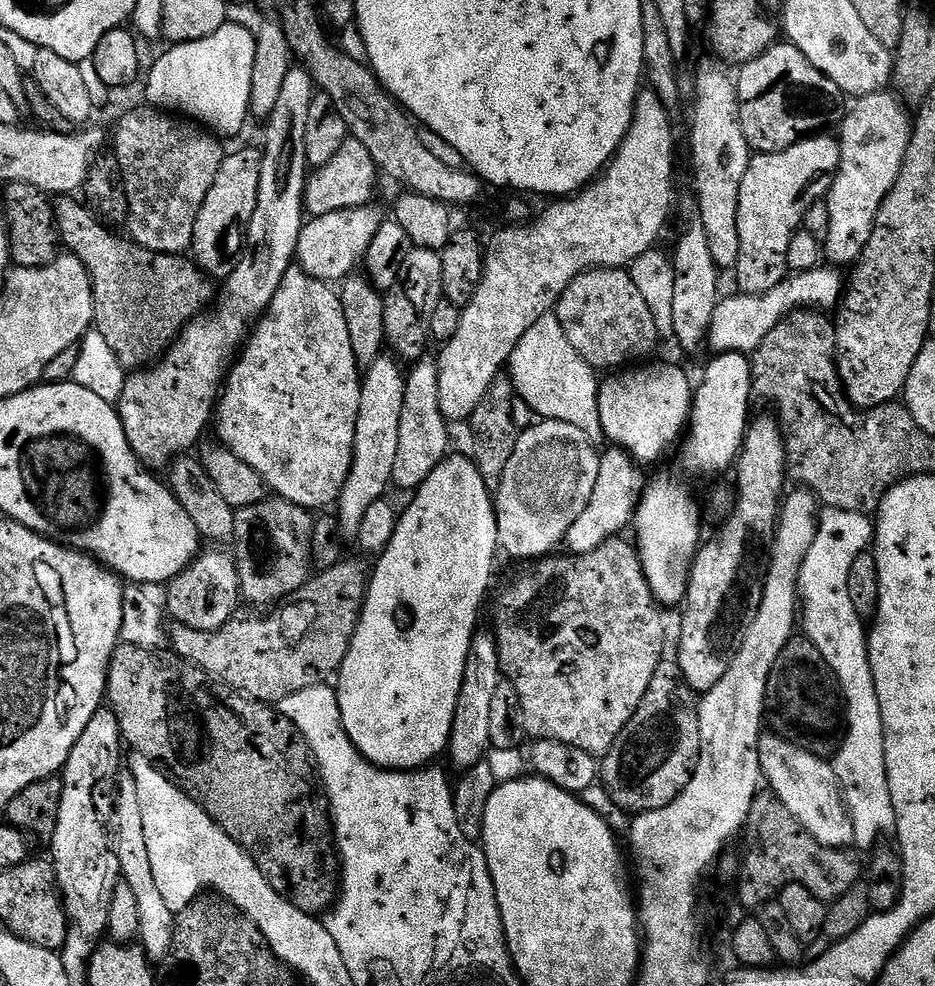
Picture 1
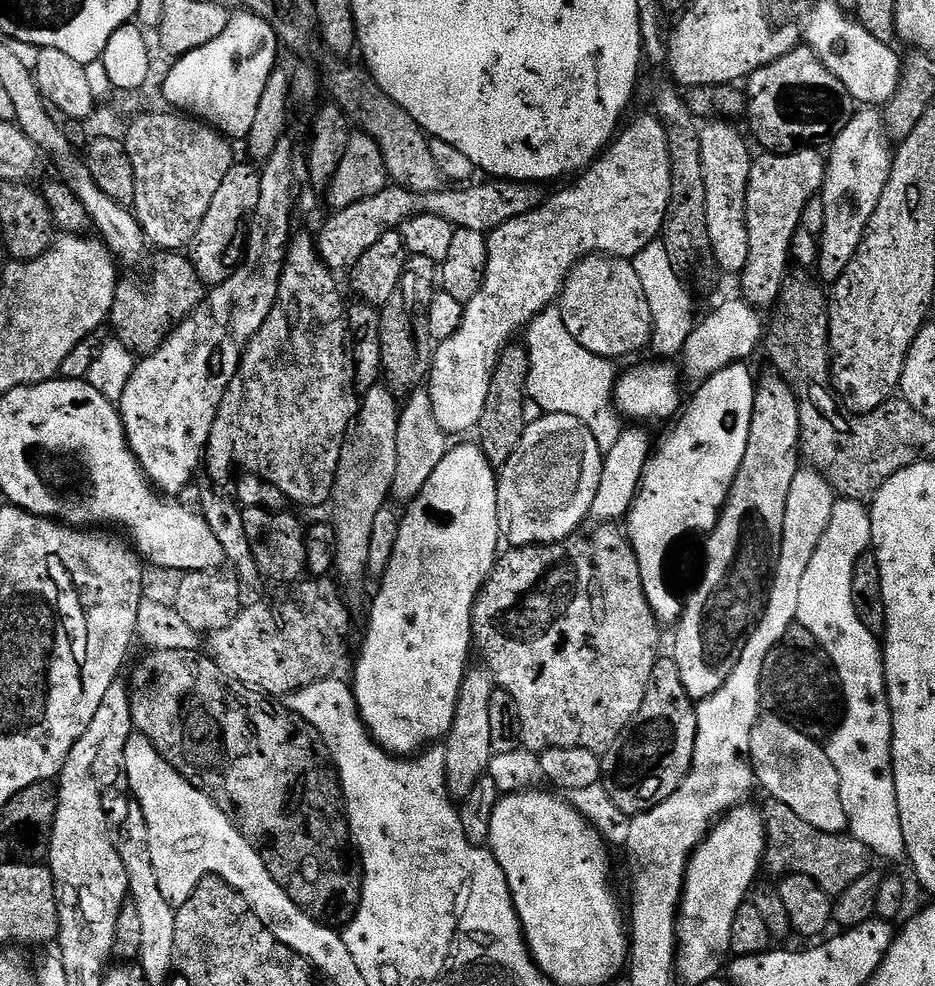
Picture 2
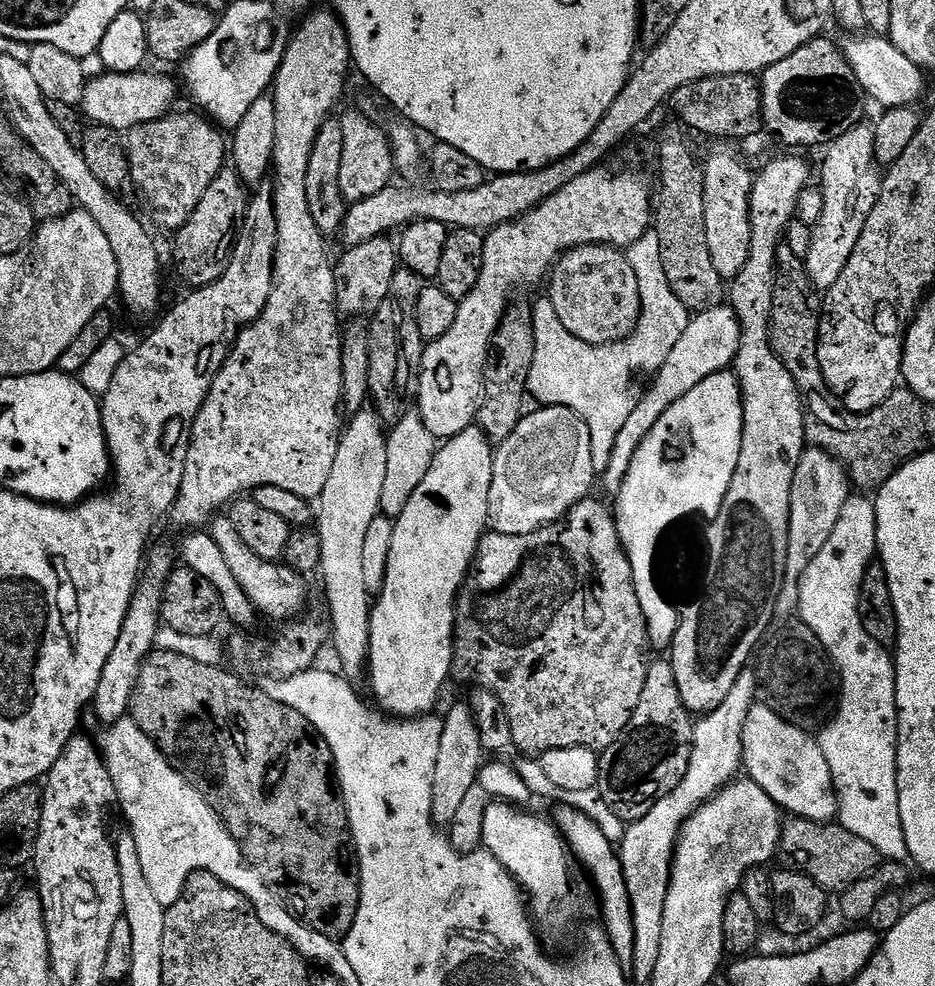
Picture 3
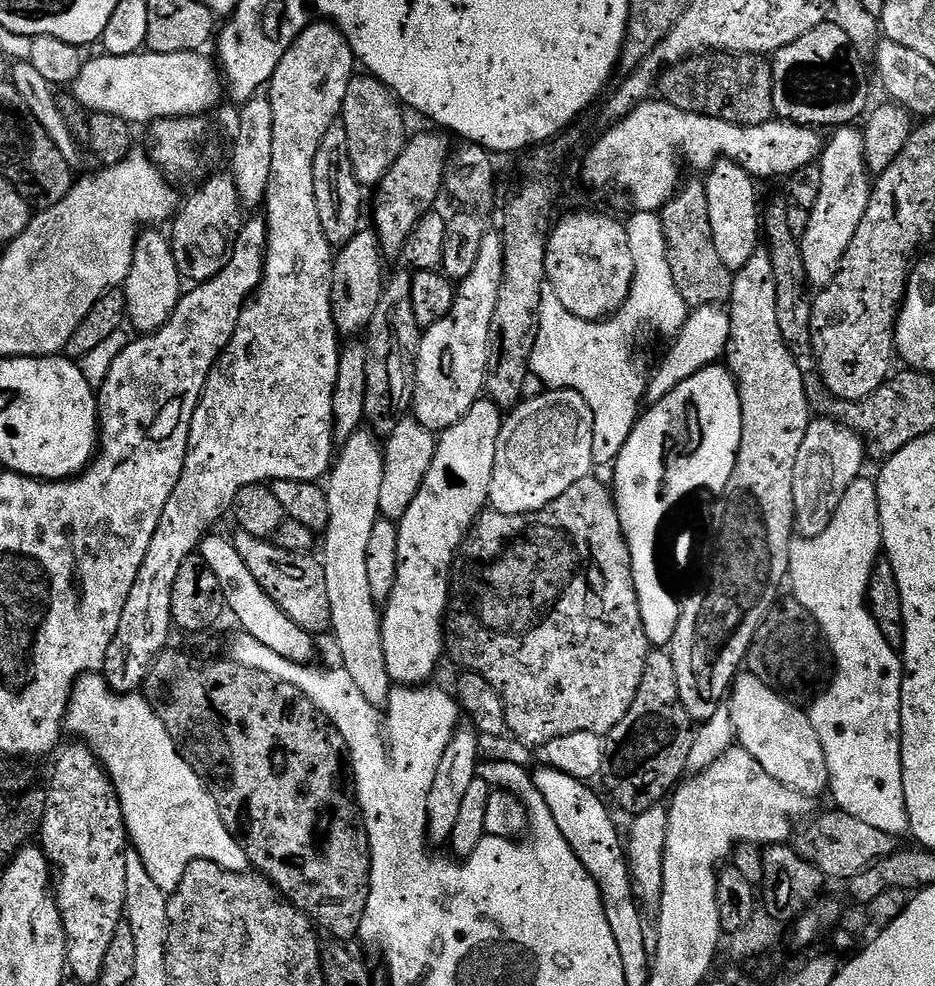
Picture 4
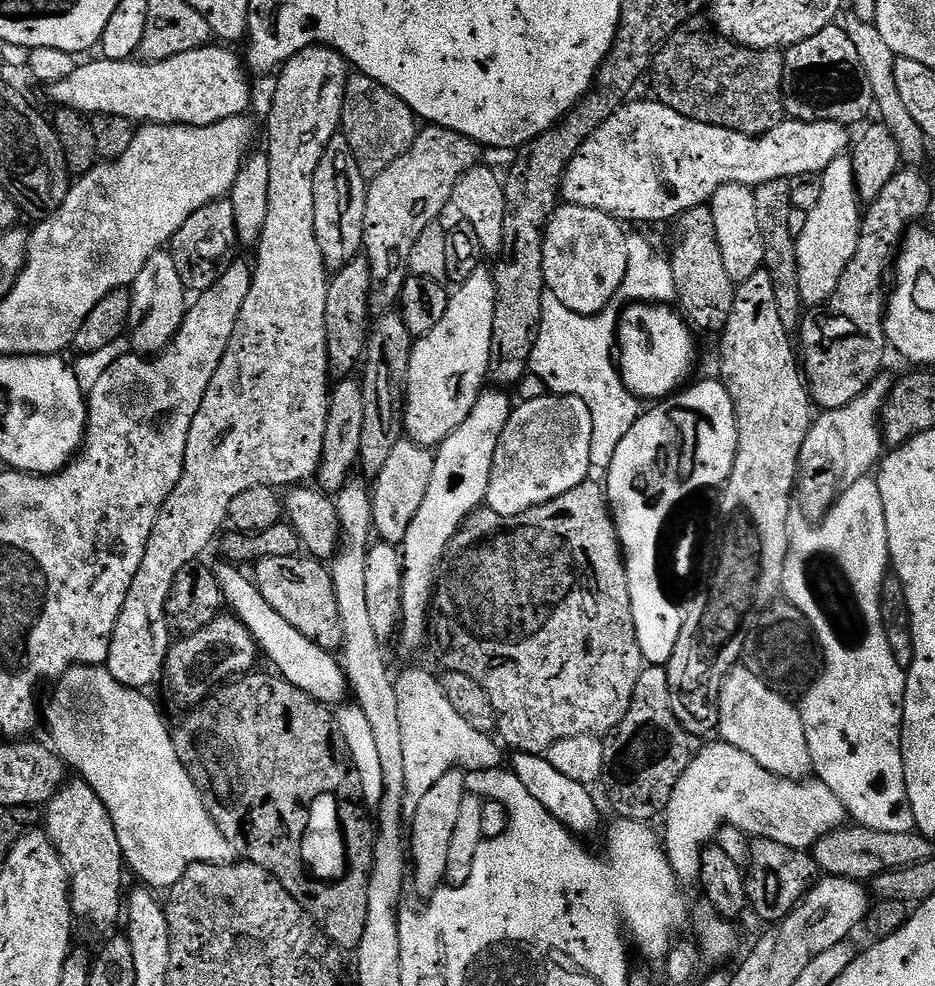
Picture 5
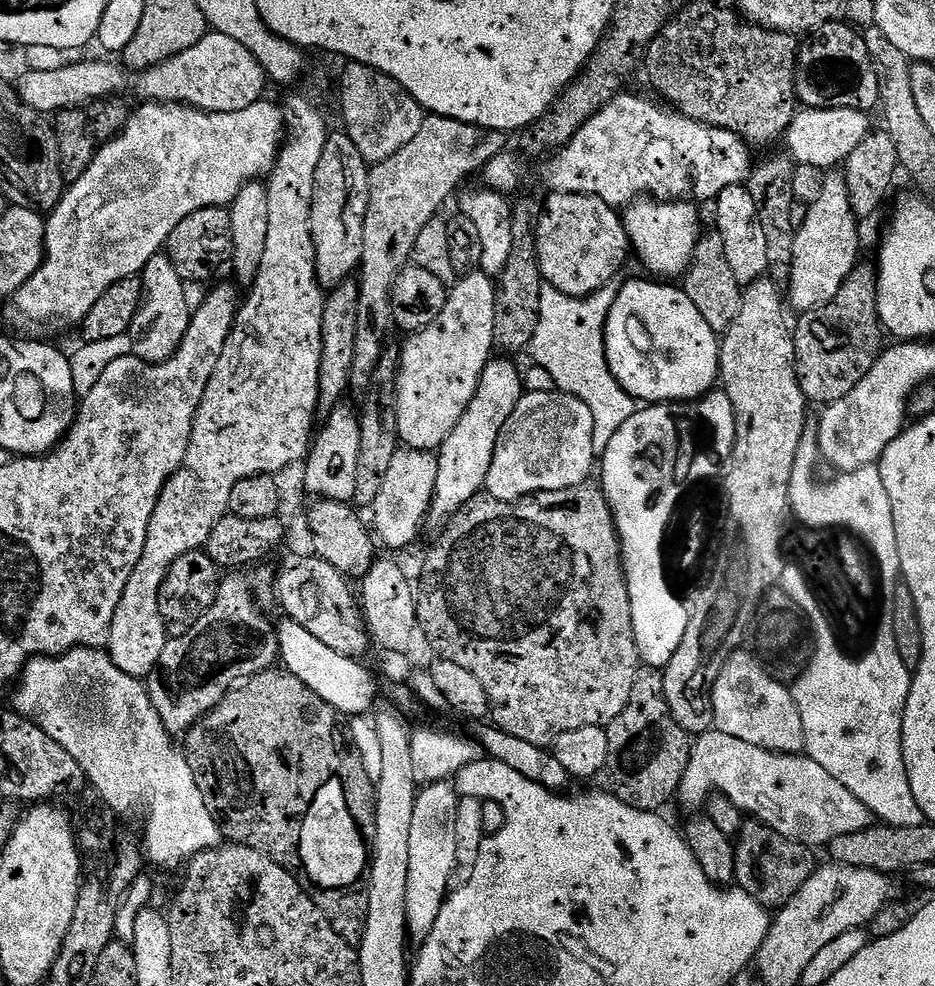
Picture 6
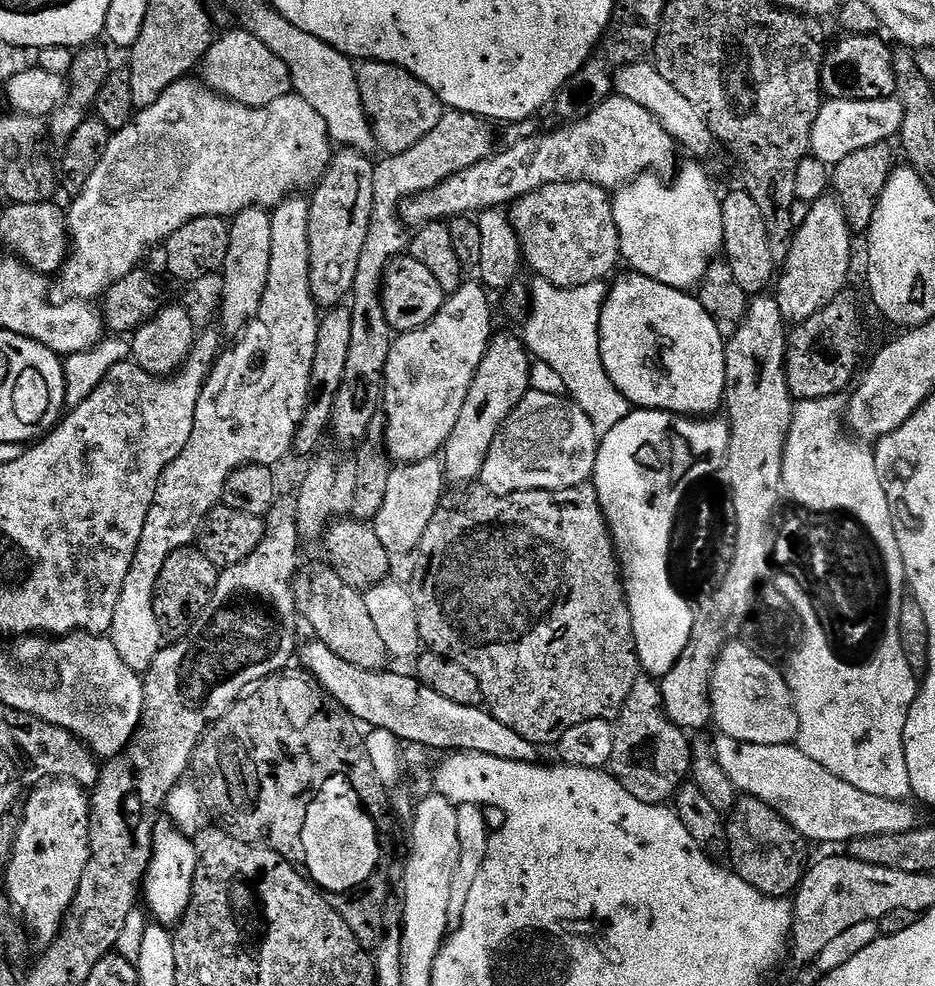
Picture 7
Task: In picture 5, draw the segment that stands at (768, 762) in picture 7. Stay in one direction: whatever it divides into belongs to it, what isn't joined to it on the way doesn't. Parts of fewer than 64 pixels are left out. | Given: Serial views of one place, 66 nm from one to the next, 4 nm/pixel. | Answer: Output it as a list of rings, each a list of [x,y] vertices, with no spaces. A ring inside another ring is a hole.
[[[723,742],[715,743],[706,745],[701,752],[699,749],[693,755],[690,766],[686,766],[682,778],[678,778],[678,786],[674,786],[674,794],[670,794],[670,802],[662,813],[662,843],[677,880],[699,881],[700,855],[715,841],[723,824],[738,826],[738,830],[747,832],[749,837],[782,842],[782,846],[801,850],[811,849],[816,841],[830,834],[835,828],[845,827],[847,820],[844,819],[848,816],[847,810],[844,809],[845,801],[837,789],[837,793],[832,789],[835,787],[831,783],[819,778],[785,780],[783,776],[775,776],[770,770],[754,762],[750,754]]]

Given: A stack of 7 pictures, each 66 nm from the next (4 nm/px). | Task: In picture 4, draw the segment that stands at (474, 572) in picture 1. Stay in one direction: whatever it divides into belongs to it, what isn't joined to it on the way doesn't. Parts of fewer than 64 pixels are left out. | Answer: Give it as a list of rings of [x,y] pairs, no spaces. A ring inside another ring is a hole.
[[[481,398],[474,402],[474,406],[468,411],[468,414],[460,419],[455,426],[448,428],[438,440],[436,453],[432,459],[430,470],[414,498],[410,502],[410,510],[400,521],[396,533],[398,534],[398,570],[394,578],[394,590],[387,604],[382,608],[382,619],[380,629],[382,630],[382,650],[384,651],[384,662],[388,671],[389,681],[396,686],[424,686],[429,683],[428,680],[436,672],[436,667],[440,664],[440,655],[443,657],[446,652],[446,613],[450,608],[450,577],[454,571],[454,565],[458,559],[458,553],[463,549],[465,540],[468,539],[475,523],[480,519],[480,513],[485,511],[488,504],[488,491],[490,490],[490,478],[494,474],[494,454],[496,453],[496,444],[500,441],[502,427],[500,428],[501,411],[487,398]]]

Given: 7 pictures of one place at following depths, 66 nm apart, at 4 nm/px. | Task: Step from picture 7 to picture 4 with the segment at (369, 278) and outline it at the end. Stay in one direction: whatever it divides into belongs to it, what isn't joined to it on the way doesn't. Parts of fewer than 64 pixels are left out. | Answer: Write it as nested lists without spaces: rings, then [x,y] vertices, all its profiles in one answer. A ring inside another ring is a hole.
[[[439,131],[424,132],[407,141],[401,156],[392,165],[384,180],[375,189],[376,193],[376,228],[374,235],[378,247],[385,257],[399,257],[403,253],[406,242],[412,237],[416,223],[429,215],[439,198],[440,192],[446,188],[446,173],[450,163],[447,135]]]

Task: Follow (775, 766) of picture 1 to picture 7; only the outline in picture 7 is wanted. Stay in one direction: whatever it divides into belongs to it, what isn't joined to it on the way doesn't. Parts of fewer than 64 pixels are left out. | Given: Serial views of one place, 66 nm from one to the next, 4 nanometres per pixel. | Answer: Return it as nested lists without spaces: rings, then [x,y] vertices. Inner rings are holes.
[[[733,642],[726,645],[722,650],[722,654],[718,658],[716,663],[716,669],[712,675],[712,719],[715,727],[720,727],[719,731],[725,736],[730,738],[738,738],[742,742],[754,742],[755,744],[761,744],[762,746],[774,746],[775,744],[792,744],[796,739],[798,730],[800,729],[800,723],[796,717],[796,708],[792,704],[792,692],[788,689],[788,682],[783,671],[780,672],[776,669],[777,665],[771,660],[764,659],[763,655],[759,651],[756,652],[752,648],[747,648],[746,645],[740,644],[741,642]]]

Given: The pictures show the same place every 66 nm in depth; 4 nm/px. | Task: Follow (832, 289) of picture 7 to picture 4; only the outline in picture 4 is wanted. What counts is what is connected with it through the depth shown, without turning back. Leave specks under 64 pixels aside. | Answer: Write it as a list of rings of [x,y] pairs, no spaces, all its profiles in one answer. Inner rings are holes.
[[[859,127],[835,129],[832,141],[823,145],[818,157],[818,202],[808,213],[806,234],[800,239],[800,249],[809,285],[823,290],[838,274],[842,258],[854,242],[854,234],[866,214],[866,206],[872,197],[873,181],[864,157],[864,133]]]

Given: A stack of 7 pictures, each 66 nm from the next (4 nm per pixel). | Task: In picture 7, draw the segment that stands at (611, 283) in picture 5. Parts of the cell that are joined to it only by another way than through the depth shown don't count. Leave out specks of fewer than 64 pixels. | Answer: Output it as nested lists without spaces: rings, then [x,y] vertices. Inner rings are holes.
[[[567,180],[542,186],[511,205],[507,218],[520,240],[521,253],[552,252],[550,279],[559,288],[577,288],[595,280],[607,281],[617,271],[616,263],[621,263],[612,196],[597,184]]]

